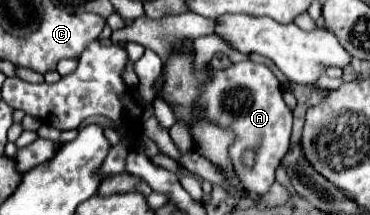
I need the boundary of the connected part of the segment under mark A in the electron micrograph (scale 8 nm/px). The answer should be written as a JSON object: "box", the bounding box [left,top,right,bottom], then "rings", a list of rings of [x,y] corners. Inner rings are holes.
{"box":[201,60,291,194],"rings":[[[251,60],[233,64],[227,70],[213,70],[213,78],[203,88],[201,108],[209,120],[235,132],[237,140],[229,148],[235,164],[235,172],[241,182],[257,194],[265,194],[275,182],[275,168],[289,148],[291,136],[291,110],[283,102],[281,82],[265,64],[255,64]],[[245,150],[255,150],[255,164],[245,166],[241,156]]]}

